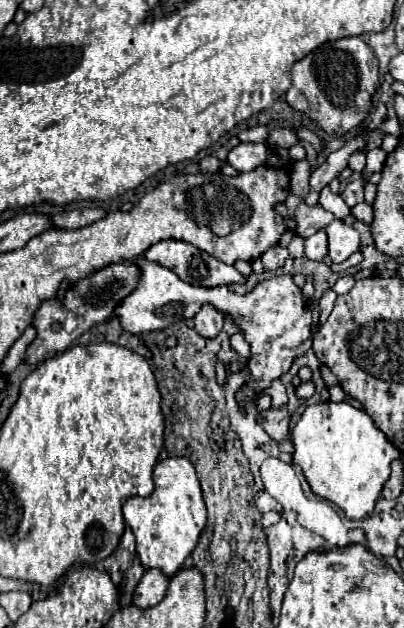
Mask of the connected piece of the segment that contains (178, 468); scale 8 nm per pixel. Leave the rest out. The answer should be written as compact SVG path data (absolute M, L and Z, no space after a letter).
M170 457L160 461L154 467L154 491L148 497L130 497L124 503L124 519L132 527L132 533L136 537L136 553L146 569L158 567L166 577L172 577L178 573L186 561L186 557L194 551L198 537L202 529L206 527L206 507L200 491L200 483L196 477L196 471L192 463L186 457Z

